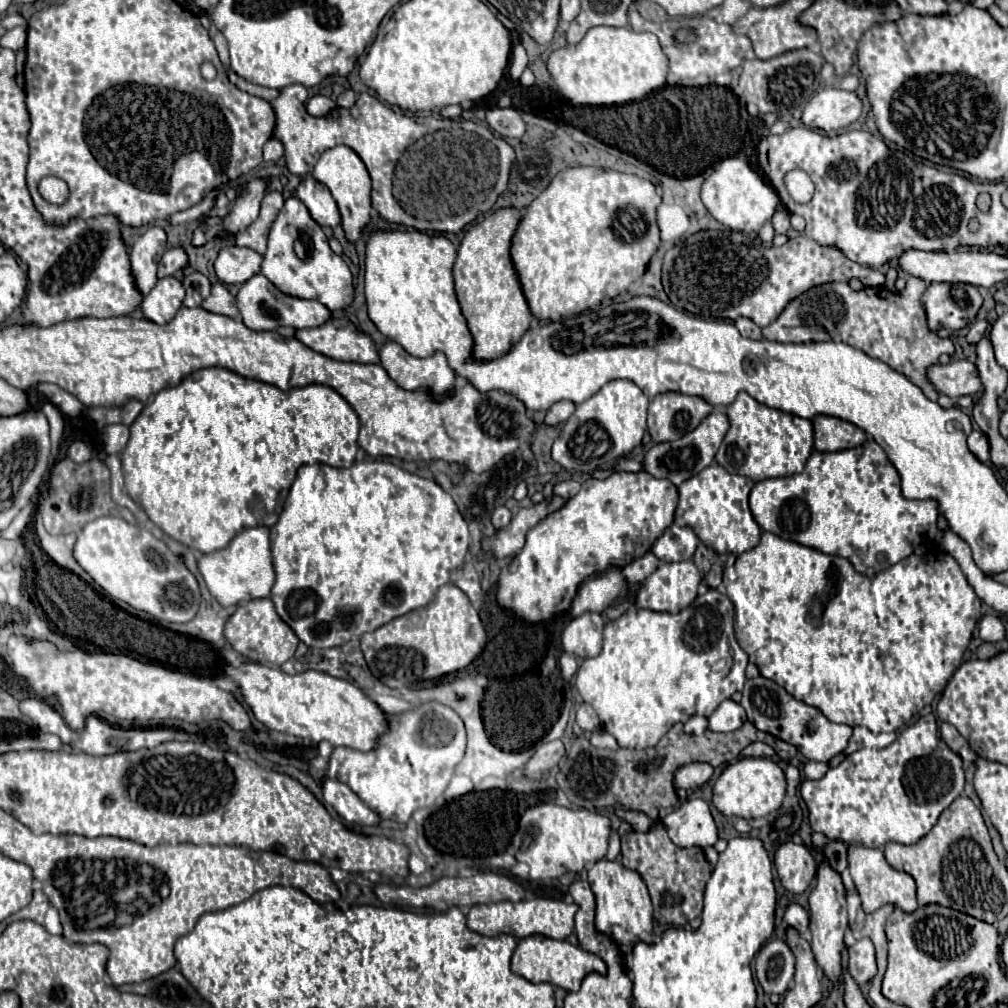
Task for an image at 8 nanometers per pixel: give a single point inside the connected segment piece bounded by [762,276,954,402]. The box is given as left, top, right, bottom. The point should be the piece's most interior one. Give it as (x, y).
(890, 326)

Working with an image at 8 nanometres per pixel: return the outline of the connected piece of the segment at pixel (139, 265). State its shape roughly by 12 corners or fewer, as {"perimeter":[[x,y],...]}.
{"perimeter":[[148,228],[130,250],[134,284],[156,284],[156,256],[166,252],[162,228]]}

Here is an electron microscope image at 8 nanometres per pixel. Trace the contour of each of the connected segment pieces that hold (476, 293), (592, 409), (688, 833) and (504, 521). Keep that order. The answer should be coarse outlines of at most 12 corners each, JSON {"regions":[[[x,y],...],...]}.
{"regions":[[[520,210],[458,248],[454,286],[474,356],[506,354],[532,322],[510,258]],[[608,382],[578,404],[552,458],[592,474],[634,450],[646,394]],[[686,800],[664,820],[676,846],[714,846],[706,800]],[[506,506],[494,510],[492,524],[496,530],[506,528],[512,514]]]}

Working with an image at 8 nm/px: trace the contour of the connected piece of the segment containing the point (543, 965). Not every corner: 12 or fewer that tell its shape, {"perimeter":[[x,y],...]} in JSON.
{"perimeter":[[522,938],[512,970],[578,992],[606,964],[566,940]]}

